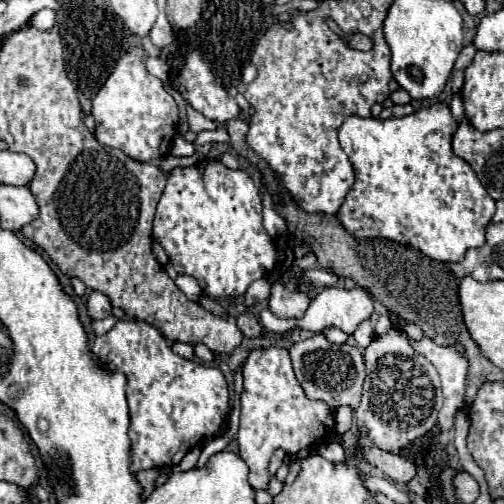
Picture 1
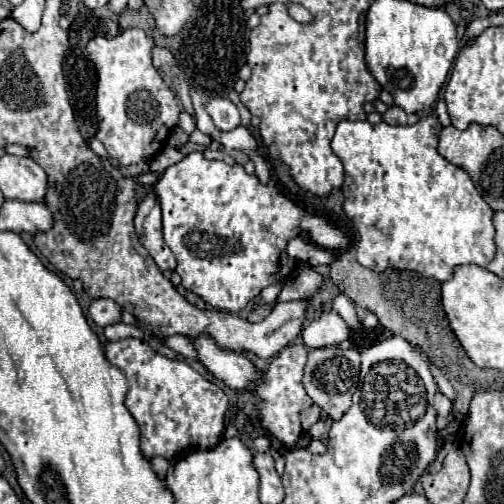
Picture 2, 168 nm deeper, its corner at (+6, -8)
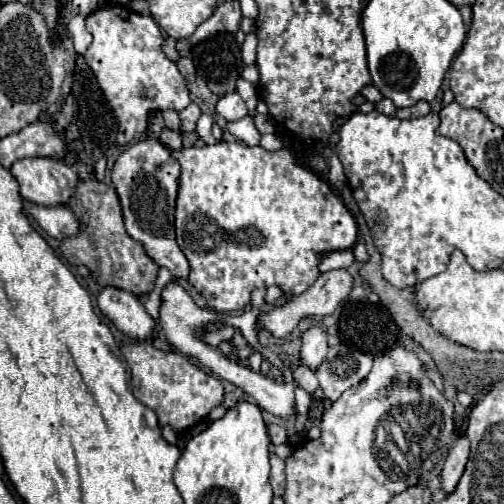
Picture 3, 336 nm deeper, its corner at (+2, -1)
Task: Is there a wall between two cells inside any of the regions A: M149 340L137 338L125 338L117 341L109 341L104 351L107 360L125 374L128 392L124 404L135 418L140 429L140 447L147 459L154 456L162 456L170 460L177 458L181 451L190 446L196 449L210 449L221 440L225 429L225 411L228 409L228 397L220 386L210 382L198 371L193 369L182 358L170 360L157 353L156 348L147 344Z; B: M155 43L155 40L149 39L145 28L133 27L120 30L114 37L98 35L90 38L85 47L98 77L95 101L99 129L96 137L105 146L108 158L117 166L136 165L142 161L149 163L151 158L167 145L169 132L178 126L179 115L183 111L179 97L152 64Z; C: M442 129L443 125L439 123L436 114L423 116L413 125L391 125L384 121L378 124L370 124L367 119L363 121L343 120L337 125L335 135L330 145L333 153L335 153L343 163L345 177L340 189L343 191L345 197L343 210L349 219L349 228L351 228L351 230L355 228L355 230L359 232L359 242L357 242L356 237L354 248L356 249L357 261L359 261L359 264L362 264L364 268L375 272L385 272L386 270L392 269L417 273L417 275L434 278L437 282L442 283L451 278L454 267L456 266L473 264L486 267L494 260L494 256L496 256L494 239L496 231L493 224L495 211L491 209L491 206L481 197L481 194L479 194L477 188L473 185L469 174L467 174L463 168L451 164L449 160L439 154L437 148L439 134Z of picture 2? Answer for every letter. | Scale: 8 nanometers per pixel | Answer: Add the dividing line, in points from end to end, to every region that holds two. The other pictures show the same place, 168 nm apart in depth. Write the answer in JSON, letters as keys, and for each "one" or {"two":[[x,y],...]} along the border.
{"A":"one","B":"one","C":"one"}

